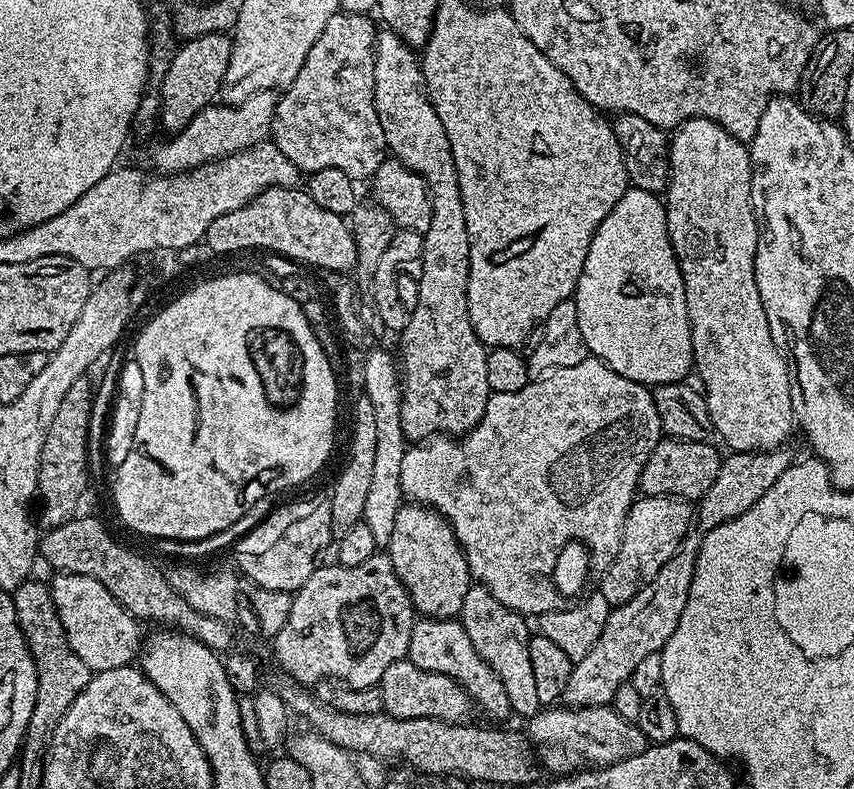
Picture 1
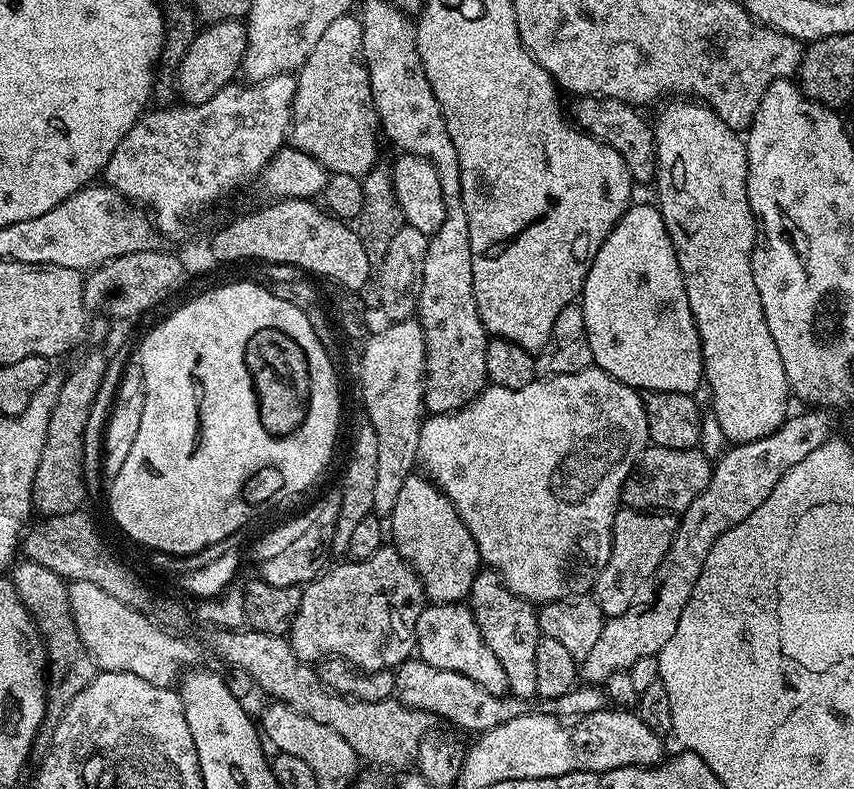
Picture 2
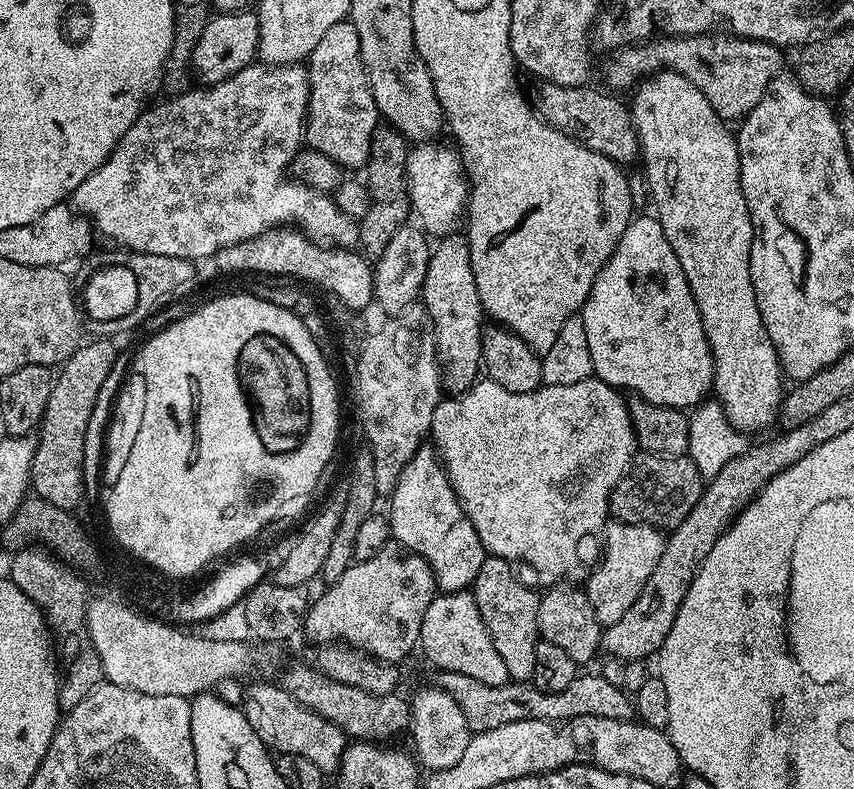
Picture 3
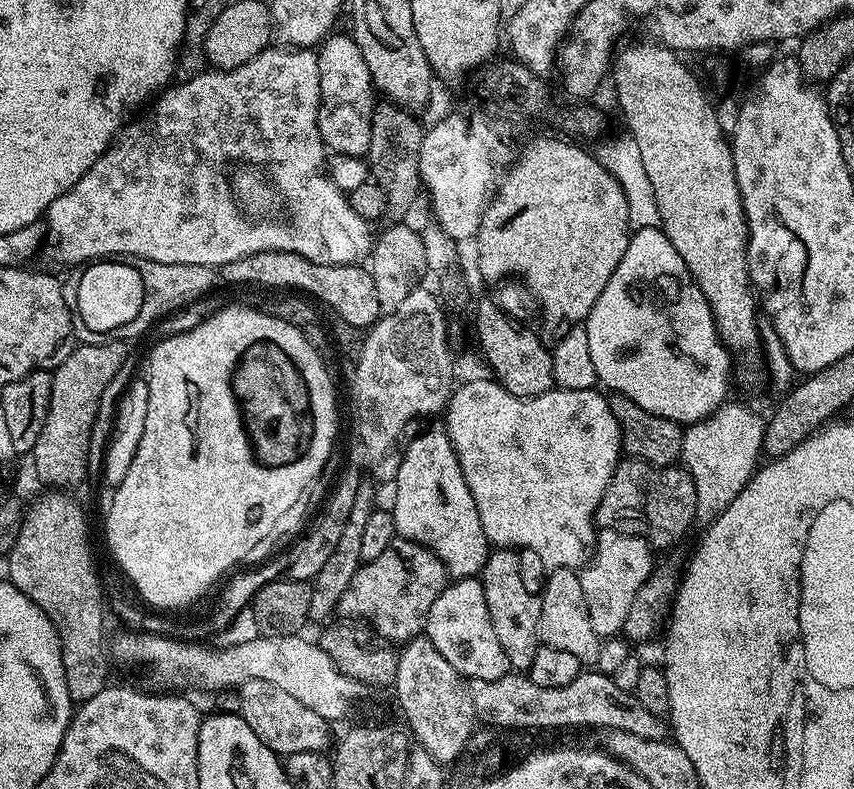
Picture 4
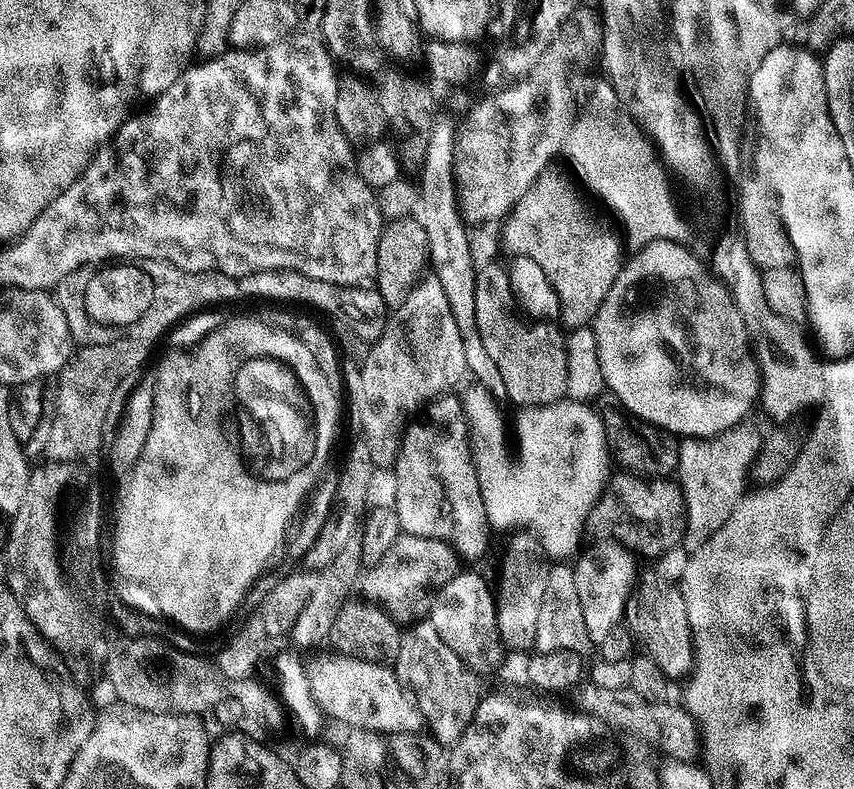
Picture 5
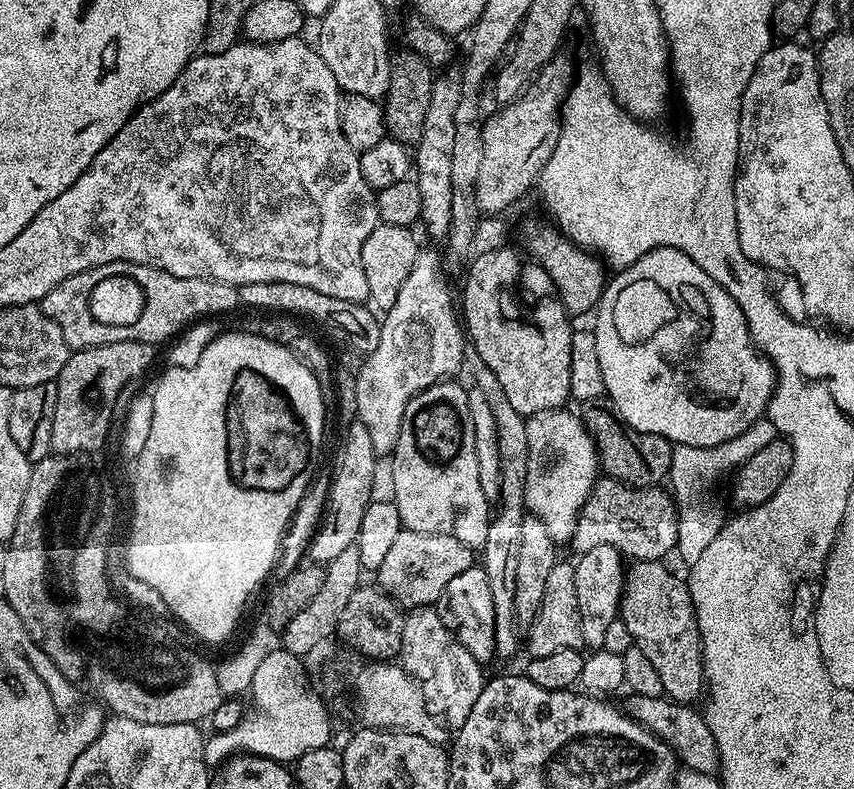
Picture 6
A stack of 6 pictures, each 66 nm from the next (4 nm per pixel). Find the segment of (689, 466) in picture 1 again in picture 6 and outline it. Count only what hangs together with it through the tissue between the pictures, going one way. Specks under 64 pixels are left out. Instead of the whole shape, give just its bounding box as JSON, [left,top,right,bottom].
[570,478,679,561]

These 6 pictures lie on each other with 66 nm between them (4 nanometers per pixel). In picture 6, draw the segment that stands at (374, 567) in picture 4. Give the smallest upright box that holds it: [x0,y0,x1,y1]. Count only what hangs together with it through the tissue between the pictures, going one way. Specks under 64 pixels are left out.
[374,527,474,609]

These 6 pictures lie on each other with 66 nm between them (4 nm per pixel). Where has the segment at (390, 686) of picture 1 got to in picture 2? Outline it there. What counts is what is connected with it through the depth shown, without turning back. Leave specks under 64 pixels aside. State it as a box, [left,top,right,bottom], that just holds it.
[394,658,526,732]

